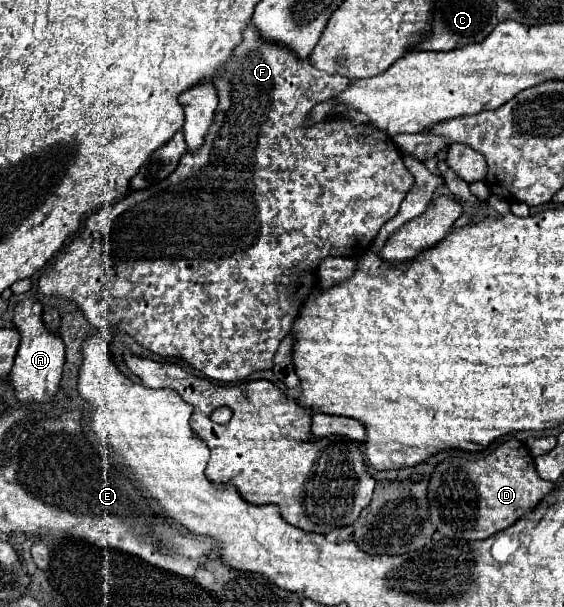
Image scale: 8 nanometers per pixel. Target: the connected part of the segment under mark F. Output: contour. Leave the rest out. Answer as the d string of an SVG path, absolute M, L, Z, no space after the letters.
M250 22L242 36L242 44L234 48L234 56L230 56L226 68L214 82L220 102L214 112L214 124L206 134L206 144L202 144L198 152L184 152L178 168L166 180L146 190L132 192L126 198L118 200L116 204L92 214L86 220L82 238L78 232L76 238L56 256L54 264L48 266L46 272L40 276L38 282L40 290L44 294L58 294L74 300L84 312L86 320L96 328L100 330L110 326L122 328L150 352L160 356L182 358L186 364L204 372L212 380L240 382L256 370L272 368L272 358L278 344L290 332L290 326L298 316L300 302L306 298L308 290L316 284L320 260L328 256L360 258L372 246L380 228L398 214L402 200L414 188L414 176L404 166L396 144L388 140L384 132L368 126L354 126L350 124L350 120L346 118L340 120L334 116L310 128L304 126L304 116L312 110L312 106L328 98L334 98L338 92L346 90L348 84L350 84L348 78L340 74L326 74L314 68L308 58L306 60L298 58L290 48L284 48L282 44L270 44L270 40L258 40L258 36L254 36L254 24Z

